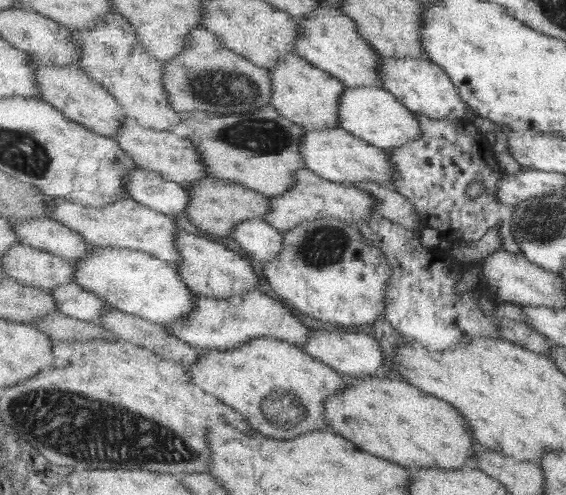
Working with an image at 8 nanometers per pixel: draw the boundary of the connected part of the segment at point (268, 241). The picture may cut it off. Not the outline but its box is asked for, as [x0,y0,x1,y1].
[230,219,285,260]

